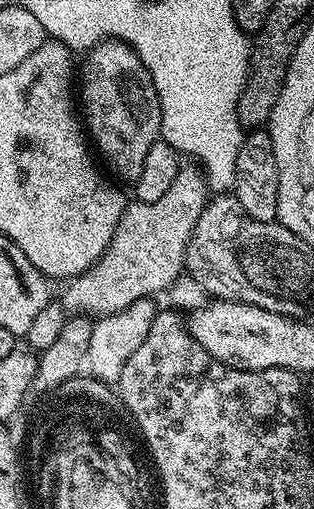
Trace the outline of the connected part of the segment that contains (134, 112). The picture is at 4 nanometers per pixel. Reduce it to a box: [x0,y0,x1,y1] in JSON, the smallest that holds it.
[79,41,161,183]

